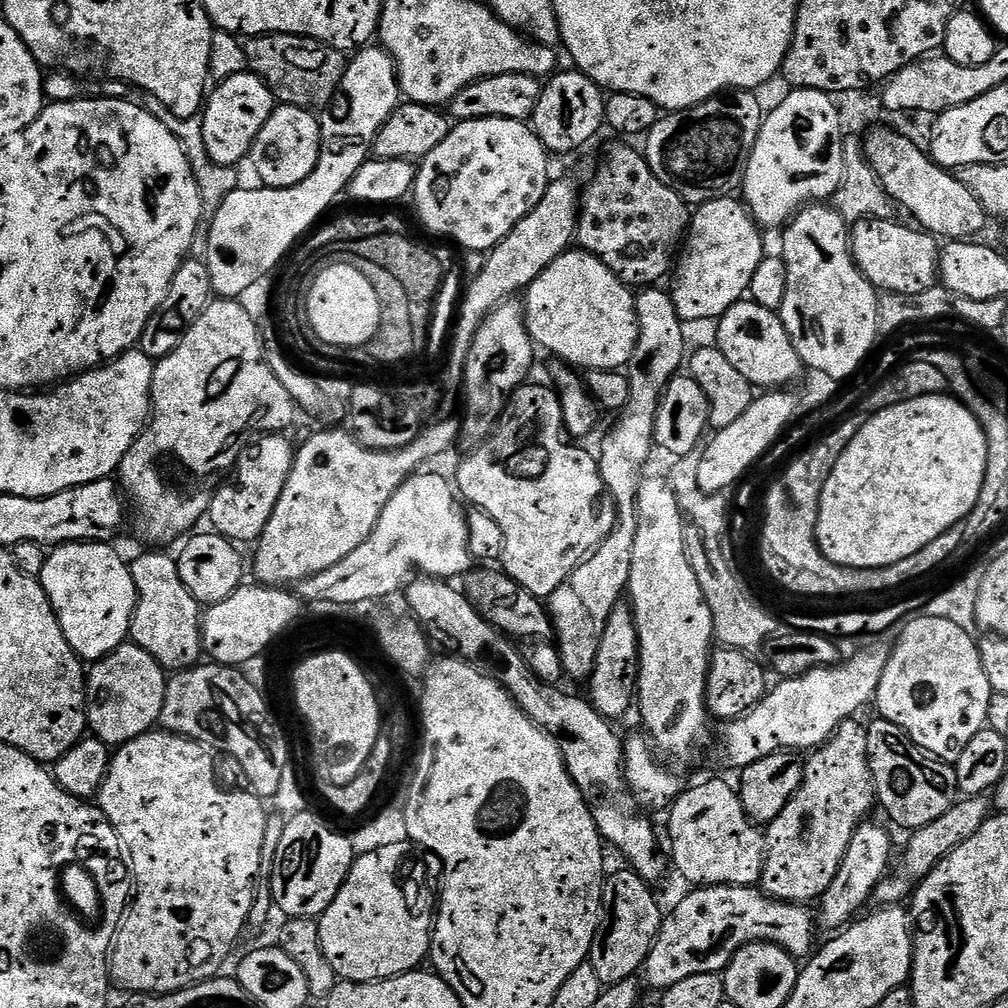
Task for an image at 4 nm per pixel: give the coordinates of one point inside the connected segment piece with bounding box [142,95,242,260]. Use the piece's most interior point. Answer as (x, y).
(214, 181)

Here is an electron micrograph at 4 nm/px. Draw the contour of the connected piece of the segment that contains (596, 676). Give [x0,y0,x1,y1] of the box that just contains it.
[587,602,640,718]

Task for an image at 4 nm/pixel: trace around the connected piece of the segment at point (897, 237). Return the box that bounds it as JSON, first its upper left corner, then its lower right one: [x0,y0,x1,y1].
[851,218,941,296]

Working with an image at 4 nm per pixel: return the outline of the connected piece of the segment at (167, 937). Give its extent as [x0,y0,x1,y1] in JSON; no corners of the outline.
[98,730,269,994]

